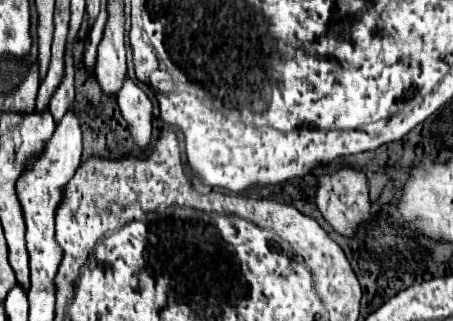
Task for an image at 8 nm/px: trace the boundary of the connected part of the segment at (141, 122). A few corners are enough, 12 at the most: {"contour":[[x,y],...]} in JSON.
{"contour":[[127,77],[117,103],[139,149],[151,143],[149,97]]}

